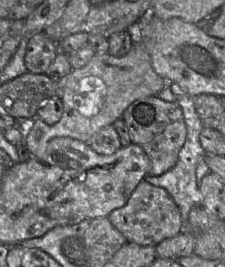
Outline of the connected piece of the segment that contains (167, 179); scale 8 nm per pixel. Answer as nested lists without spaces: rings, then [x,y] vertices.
[[[186,94],[178,97],[176,103],[183,111],[184,121],[187,128],[186,141],[182,146],[178,155],[178,160],[172,169],[159,176],[152,176],[148,174],[145,176],[144,180],[154,186],[164,188],[170,194],[180,209],[185,228],[185,224],[188,222],[188,214],[190,210],[194,206],[203,205],[203,195],[199,189],[196,170],[199,162],[204,160],[206,155],[206,152],[200,143],[200,133],[204,128],[204,124],[196,112],[191,96]]]

